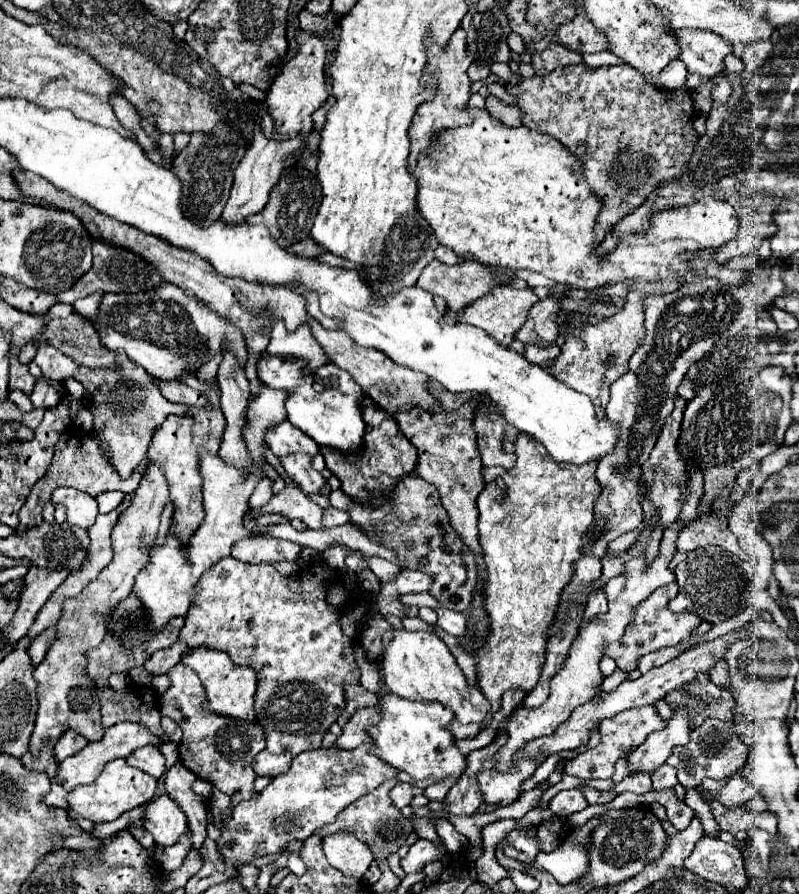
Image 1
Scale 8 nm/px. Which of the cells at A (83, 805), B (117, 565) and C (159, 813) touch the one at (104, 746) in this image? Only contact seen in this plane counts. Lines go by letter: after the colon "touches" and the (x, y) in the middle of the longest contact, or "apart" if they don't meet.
A: touches (92, 781)
B: touches (98, 740)
C: apart

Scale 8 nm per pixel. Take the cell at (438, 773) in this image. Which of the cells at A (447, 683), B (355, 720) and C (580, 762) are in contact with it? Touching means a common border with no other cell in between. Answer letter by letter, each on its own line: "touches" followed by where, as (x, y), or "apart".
A: touches (425, 701)
B: touches (371, 725)
C: apart

